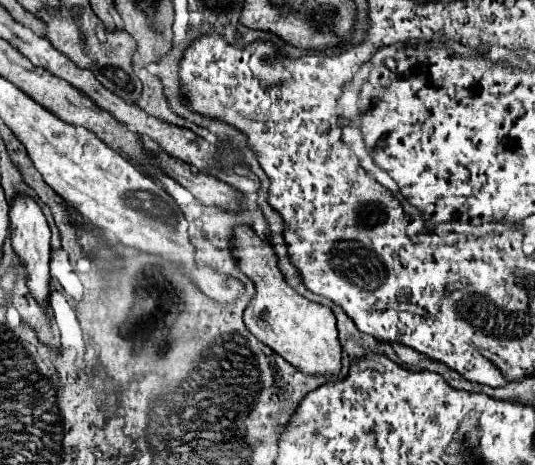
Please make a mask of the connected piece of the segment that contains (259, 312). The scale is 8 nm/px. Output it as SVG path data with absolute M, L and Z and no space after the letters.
M236 227L234 229L236 241L234 241L234 255L240 259L240 271L248 275L256 283L256 297L244 311L244 323L248 331L262 343L266 343L270 349L274 349L278 355L282 355L290 365L294 365L298 371L306 375L338 375L342 369L342 345L338 339L336 329L336 315L330 307L308 301L304 295L296 293L284 279L284 273L278 267L278 257L274 253L274 247L266 241L262 241L252 229L248 227Z

